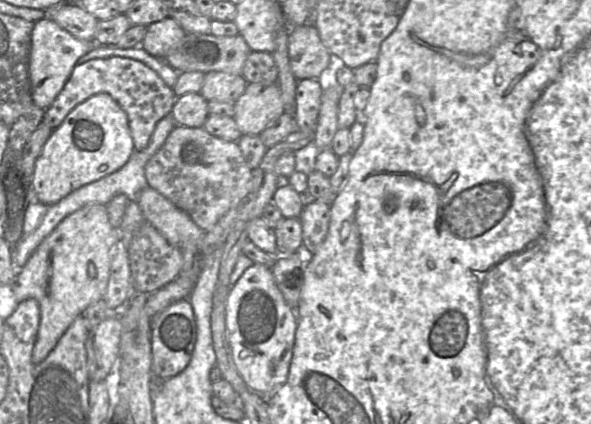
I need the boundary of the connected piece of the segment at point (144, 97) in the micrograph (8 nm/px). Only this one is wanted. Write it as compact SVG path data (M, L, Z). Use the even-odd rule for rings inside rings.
M118 56L92 59L74 67L62 91L45 110L43 123L57 129L77 105L99 93L109 94L127 113L135 151L149 145L156 124L171 113L177 98L155 71L139 61Z

